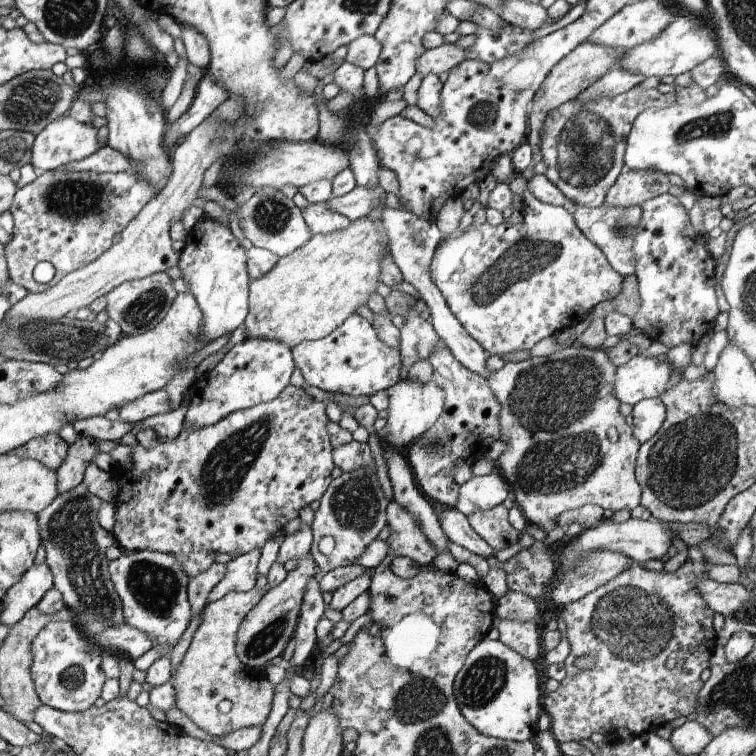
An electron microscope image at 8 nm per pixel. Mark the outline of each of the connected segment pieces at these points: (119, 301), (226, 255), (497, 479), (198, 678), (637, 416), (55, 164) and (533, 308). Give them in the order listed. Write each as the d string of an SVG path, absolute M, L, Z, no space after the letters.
M157 272L150 276L123 282L113 288L106 298L106 312L121 328L123 335L142 335L154 330L161 320L164 320L168 310L176 300L178 292L174 288L172 279L164 272Z
M204 215L188 233L185 247L181 250L178 268L182 272L181 278L188 284L190 293L201 306L205 316L205 334L212 341L224 334L230 334L246 320L248 312L248 273L246 272L246 250L236 242L230 226L216 218Z
M497 469L484 476L473 476L468 483L461 485L455 508L464 516L470 516L474 512L492 510L510 496L508 482Z
M266 584L264 590L254 586L246 592L230 591L207 603L202 610L200 626L170 680L175 688L178 710L212 736L226 736L241 728L263 726L272 714L274 686L266 678L250 676L248 667L237 655L237 632L241 623L270 589L270 584Z
M660 397L644 399L633 406L633 434L644 444L666 420L666 408Z
M69 114L53 120L37 135L32 147L31 164L38 172L54 171L65 168L68 163L78 162L94 152L100 151L104 142L98 138L97 128L91 124L82 124L71 118Z
M529 187L523 194L523 220L517 224L511 224L508 221L504 221L498 225L492 225L487 220L484 224L471 224L466 229L456 228L456 232L448 234L446 237L442 237L435 256L431 260L430 264L430 280L435 282L436 288L440 290L440 294L444 296L444 300L448 305L448 308L452 311L452 314L458 319L458 322L464 327L464 330L482 345L482 348L489 352L491 355L510 354L510 352L524 352L524 350L530 350L534 344L540 342L542 339L551 337L556 330L566 330L566 328L572 328L578 323L586 322L589 318L591 311L596 304L604 302L604 300L611 300L615 296L621 294L624 288L624 278L621 276L613 265L609 263L608 257L602 252L598 245L594 244L578 228L576 218L572 213L568 212L564 206L558 206L554 204L548 204L545 201L538 200Z

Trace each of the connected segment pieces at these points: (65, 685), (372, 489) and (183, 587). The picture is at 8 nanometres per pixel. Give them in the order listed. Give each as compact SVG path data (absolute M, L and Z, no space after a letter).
M71 621L46 624L33 642L33 679L41 702L68 713L86 712L102 700L108 682L102 670L103 649Z
M375 467L342 473L334 479L329 490L322 496L311 524L313 541L310 556L317 564L318 571L323 574L342 565L354 564L386 526L388 505L388 498L384 496L376 477Z
M148 549L123 551L120 557L109 561L108 572L122 600L125 622L150 636L154 648L166 644L176 646L193 617L188 594L190 575L185 571L181 560L172 554Z

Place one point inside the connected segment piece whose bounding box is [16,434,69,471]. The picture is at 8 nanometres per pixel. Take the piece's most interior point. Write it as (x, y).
(51, 450)

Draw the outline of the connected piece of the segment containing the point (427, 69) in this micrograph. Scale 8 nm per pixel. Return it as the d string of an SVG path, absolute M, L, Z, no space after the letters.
M446 43L438 48L426 49L425 54L419 59L416 74L420 80L430 74L438 76L442 72L449 72L465 59L466 50L452 43Z

